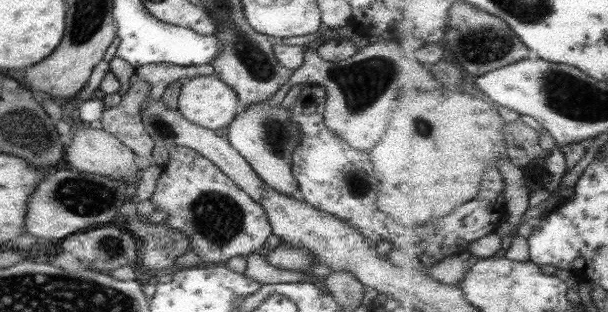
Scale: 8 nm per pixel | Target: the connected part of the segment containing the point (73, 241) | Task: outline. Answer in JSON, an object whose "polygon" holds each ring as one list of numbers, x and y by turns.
{"polygon":[[107,224,101,229,76,232,61,241,62,251,69,251,83,263,97,270,113,272,121,265,133,266,137,262,138,245,133,250,133,239]]}

